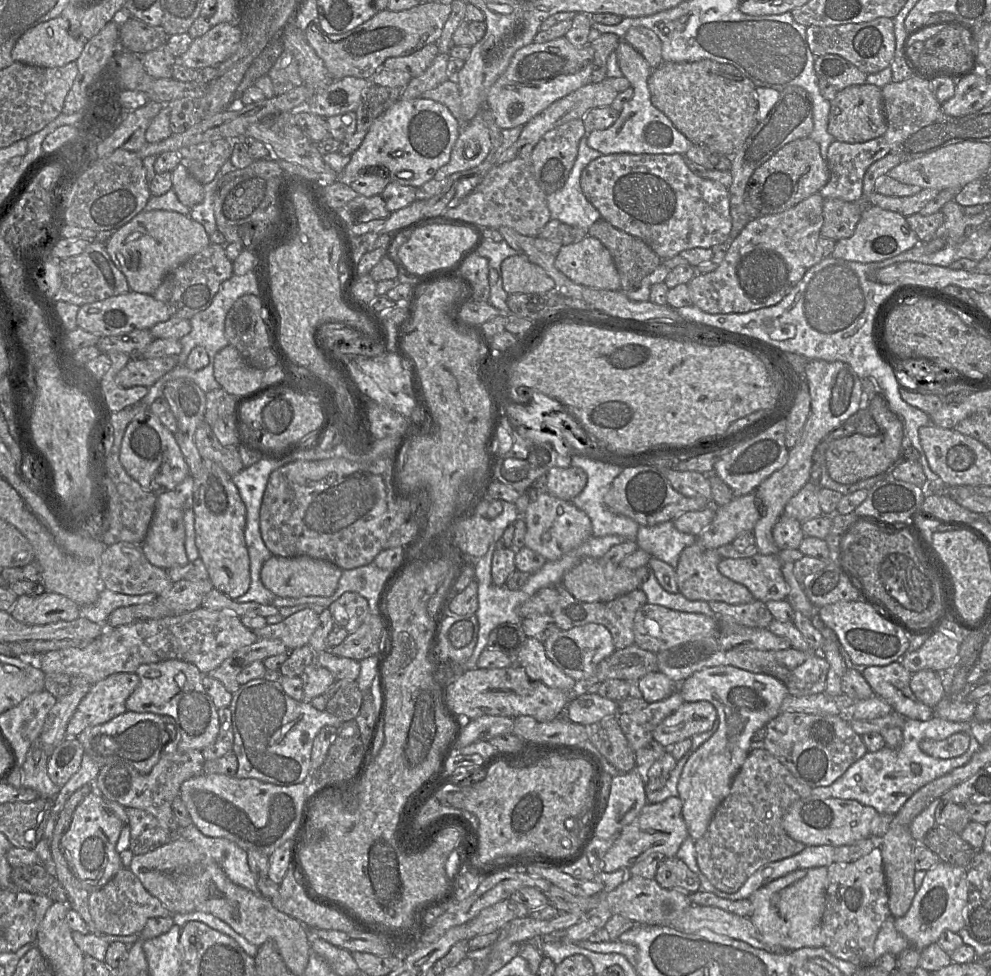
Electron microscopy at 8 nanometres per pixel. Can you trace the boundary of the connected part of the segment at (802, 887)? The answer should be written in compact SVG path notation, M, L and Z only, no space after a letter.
M825 866L793 871L756 890L749 897L753 910L750 915L763 940L782 946L786 951L803 947L824 947L822 916L828 869Z

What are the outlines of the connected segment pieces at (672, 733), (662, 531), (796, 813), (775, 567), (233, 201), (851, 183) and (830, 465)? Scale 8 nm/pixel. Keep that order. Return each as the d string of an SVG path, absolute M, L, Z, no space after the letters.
M683 702L675 712L667 716L655 728L653 731L653 739L670 751L670 748L674 744L710 730L715 720L717 720L717 711L710 702Z
M672 520L653 526L639 525L636 537L639 549L666 562L674 569L682 550L696 541L697 536L679 531Z
M810 795L797 800L786 810L782 826L788 836L805 846L839 847L871 837L870 824L877 814L876 809L856 800Z
M784 549L778 555L757 553L746 558L722 558L718 570L725 577L744 585L754 599L764 603L785 600L788 586L781 571L782 563L795 562L803 556L799 549Z
M250 178L239 183L226 196L222 211L229 220L239 220L251 215L262 202L266 180Z
M884 136L862 143L833 141L828 148L826 160L829 168L829 180L820 190L823 199L837 198L847 202L855 202L860 199L863 194L863 180L867 169L888 153L890 153L890 147Z
M882 394L865 401L864 407L879 426L879 435L865 436L854 433L826 443L825 465L830 477L840 484L854 484L878 474L889 473L903 458L906 436L902 421L889 407Z

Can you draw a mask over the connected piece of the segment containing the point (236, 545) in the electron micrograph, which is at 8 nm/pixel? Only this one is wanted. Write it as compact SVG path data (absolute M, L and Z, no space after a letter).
M202 459L202 467L194 476L192 509L194 512L195 543L213 589L231 599L244 595L249 589L249 556L244 540L246 508L239 491L220 466Z

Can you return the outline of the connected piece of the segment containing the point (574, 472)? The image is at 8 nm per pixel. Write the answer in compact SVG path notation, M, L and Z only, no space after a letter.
M552 467L547 472L548 493L565 500L572 501L587 484L587 474L579 467Z

